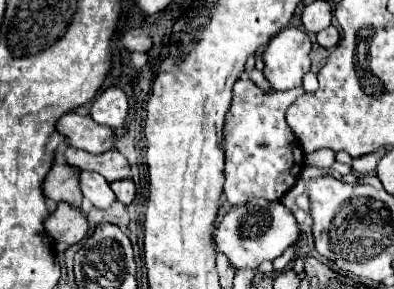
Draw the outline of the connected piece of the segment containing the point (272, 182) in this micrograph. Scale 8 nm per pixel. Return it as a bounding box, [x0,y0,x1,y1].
[223,79,305,205]

